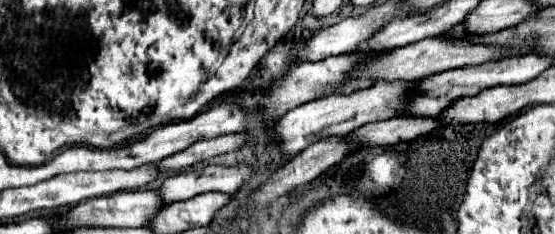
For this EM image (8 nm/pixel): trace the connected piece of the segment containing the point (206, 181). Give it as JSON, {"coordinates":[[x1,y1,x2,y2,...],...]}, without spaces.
{"coordinates":[[208,165,200,171,188,171,168,177,160,185,160,203,172,205,176,201,188,201,196,195,216,191,234,193,242,183,252,179,254,171,250,167,220,167]]}

